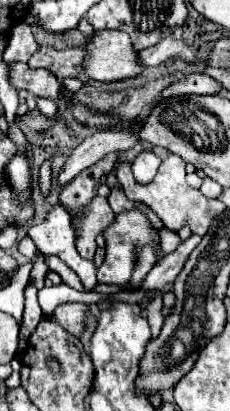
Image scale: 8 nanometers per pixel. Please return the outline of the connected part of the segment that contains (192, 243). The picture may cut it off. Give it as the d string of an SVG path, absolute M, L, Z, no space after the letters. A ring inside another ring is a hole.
M191 234L187 240L183 240L177 250L173 250L171 254L163 256L161 260L155 262L155 266L151 268L151 272L147 274L147 278L143 280L143 290L147 292L155 292L165 288L167 284L175 284L175 276L179 276L179 272L183 270L183 264L187 262L187 256L193 252L193 248L199 244L201 236Z

